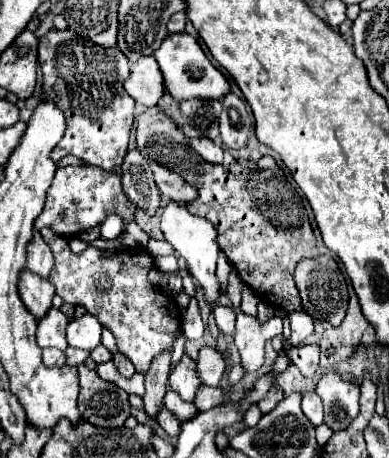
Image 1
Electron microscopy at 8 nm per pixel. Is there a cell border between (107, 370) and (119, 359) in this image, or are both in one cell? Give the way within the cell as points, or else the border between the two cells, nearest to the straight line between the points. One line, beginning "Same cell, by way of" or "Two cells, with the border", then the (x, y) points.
Two cells, with the border (113, 360), (114, 364), (116, 365), (116, 368), (118, 369), (118, 372), (120, 372), (122, 376), (125, 376), (129, 379)

